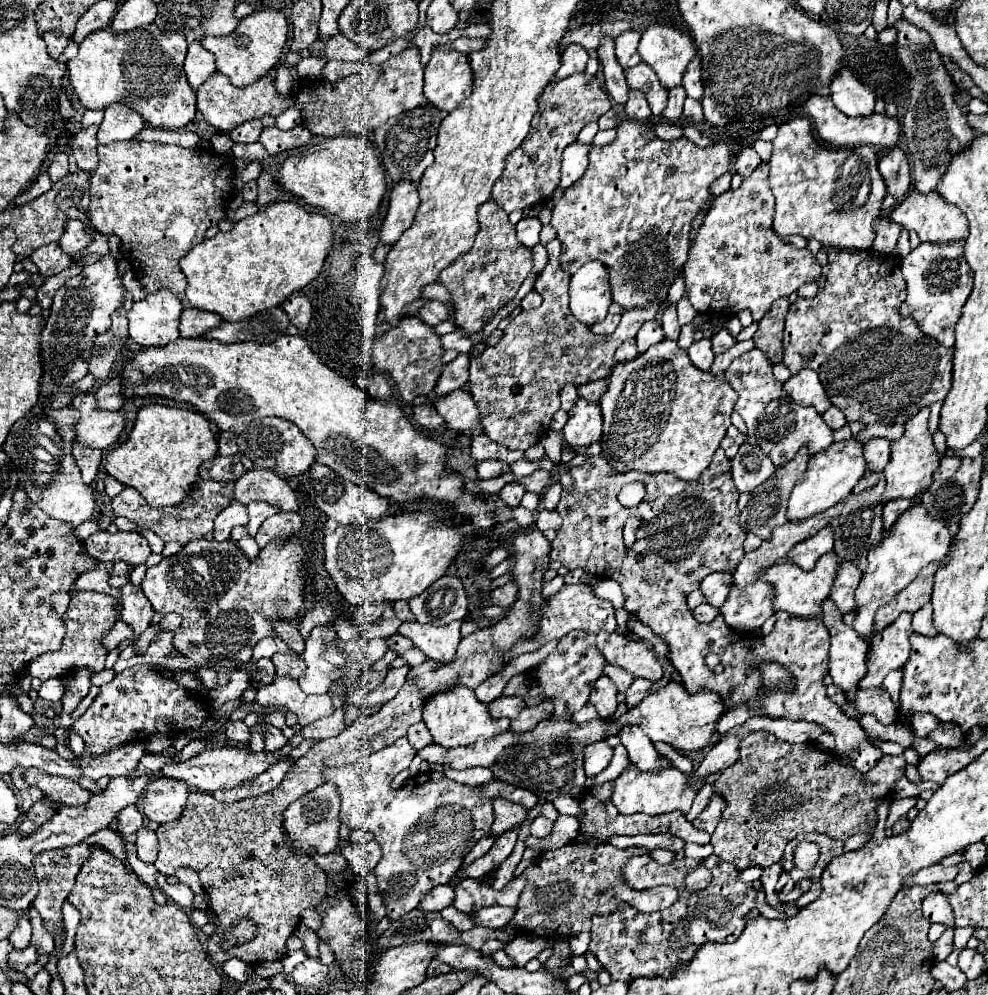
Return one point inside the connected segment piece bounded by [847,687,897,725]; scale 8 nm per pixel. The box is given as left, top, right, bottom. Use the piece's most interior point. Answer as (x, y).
(875, 701)

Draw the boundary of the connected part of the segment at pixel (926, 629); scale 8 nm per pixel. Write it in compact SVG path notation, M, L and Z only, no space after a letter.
M929 603L923 605L919 611L915 611L915 613L913 613L913 621L911 621L913 629L915 629L917 633L921 633L921 635L929 635L929 637L931 637L931 635L937 635L935 627L933 627L931 615L933 615L933 609L931 609Z

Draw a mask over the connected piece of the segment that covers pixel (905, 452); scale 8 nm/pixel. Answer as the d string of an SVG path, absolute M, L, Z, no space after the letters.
M921 409L909 423L905 423L905 435L891 443L891 461L885 467L885 493L883 503L891 499L917 499L925 489L933 483L933 471L939 467L939 457L935 453L935 445L931 433L927 431L927 417L929 409Z

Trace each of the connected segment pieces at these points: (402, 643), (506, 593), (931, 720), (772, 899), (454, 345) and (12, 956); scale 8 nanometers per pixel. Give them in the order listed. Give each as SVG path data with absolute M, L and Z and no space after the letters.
M395 633L395 635L391 637L391 649L397 651L399 655L403 655L405 651L409 651L409 649L413 649L413 647L415 647L413 641L407 639L407 637L403 637L403 635L399 635L399 633Z
M509 581L509 583L505 583L503 587L497 587L497 589L491 591L489 603L491 603L491 605L499 605L499 607L509 609L509 607L513 605L515 597L517 597L517 585Z
M913 713L909 717L909 721L911 721L917 737L927 737L931 731L935 731L939 727L939 719L937 717L923 717L921 713Z
M775 863L775 865L767 867L767 869L763 869L763 873L761 873L761 883L763 883L763 889L765 889L767 901L779 912L783 912L786 908L790 907L789 904L781 902L775 893L775 883L777 883L781 873L783 873L781 863Z
M453 331L453 333L447 333L447 335L441 335L441 345L443 345L443 349L455 349L459 353L469 353L473 343L461 331Z
M29 945L27 949L21 949L21 951L11 951L9 953L9 961L7 961L7 965L9 965L9 969L11 971L19 971L19 973L23 973L29 965L33 965L37 961L37 951L33 949L33 945Z

